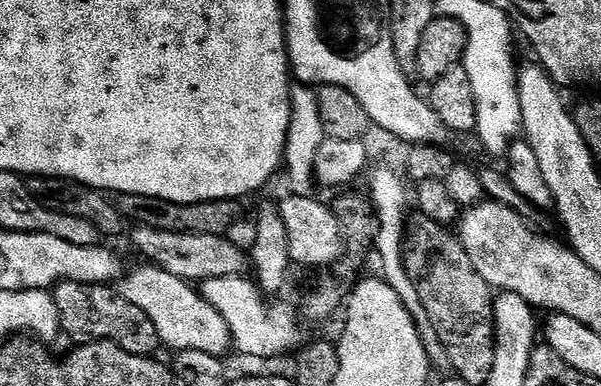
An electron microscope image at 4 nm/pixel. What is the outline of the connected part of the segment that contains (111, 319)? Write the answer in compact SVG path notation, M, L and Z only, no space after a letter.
M62 281L53 290L60 330L76 346L91 345L95 341L108 341L138 357L158 354L161 342L157 327L153 327L149 315L129 303L120 295L118 288L106 285L86 285L76 281Z

